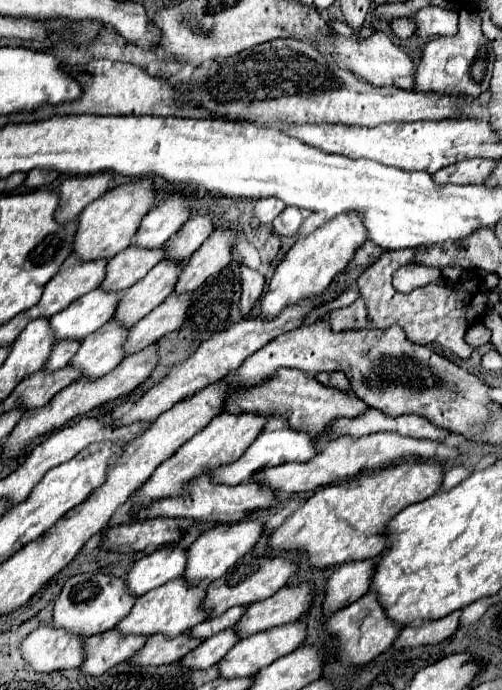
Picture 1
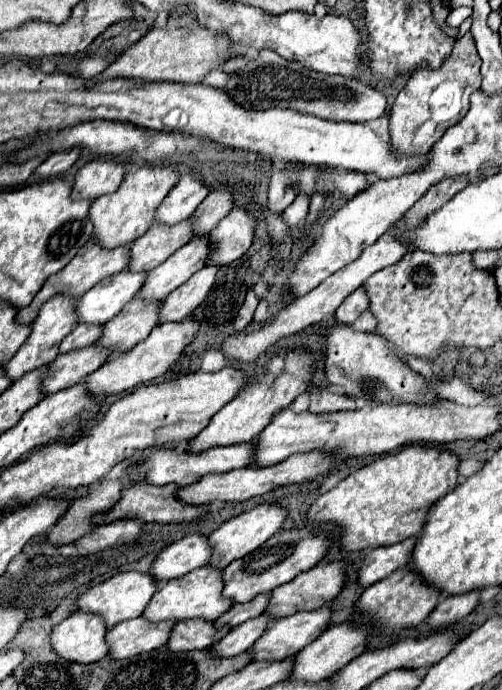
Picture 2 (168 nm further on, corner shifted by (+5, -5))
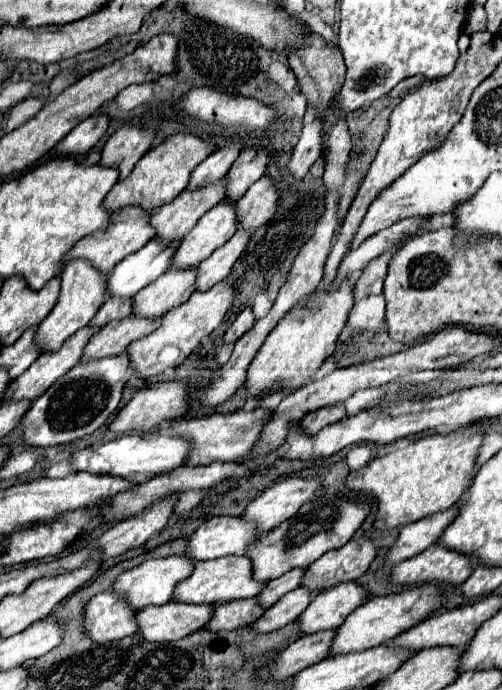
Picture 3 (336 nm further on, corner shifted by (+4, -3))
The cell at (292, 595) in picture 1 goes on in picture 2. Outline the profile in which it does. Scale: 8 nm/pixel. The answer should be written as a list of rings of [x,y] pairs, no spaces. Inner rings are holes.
[[[346,560],[316,564],[314,568],[298,574],[288,584],[282,584],[280,588],[272,590],[272,600],[270,600],[268,608],[266,608],[266,612],[274,614],[274,618],[284,618],[284,616],[292,616],[292,614],[302,612],[302,610],[320,608],[326,602],[334,600],[340,594],[340,590],[344,588],[344,584],[346,584]]]

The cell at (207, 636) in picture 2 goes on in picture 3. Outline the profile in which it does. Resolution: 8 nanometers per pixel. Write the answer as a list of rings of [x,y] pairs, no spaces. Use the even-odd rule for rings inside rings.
[[[255,598],[233,600],[227,604],[213,606],[213,616],[205,624],[207,632],[229,632],[235,628],[245,628],[263,614],[263,608]]]

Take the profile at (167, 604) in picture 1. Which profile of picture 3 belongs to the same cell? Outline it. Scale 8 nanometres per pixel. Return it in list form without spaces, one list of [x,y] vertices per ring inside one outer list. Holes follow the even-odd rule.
[[[225,556],[225,558],[215,558],[207,562],[197,562],[191,576],[175,586],[173,592],[173,602],[185,602],[185,604],[225,604],[231,600],[243,600],[243,598],[255,598],[257,592],[265,584],[255,582],[251,578],[251,562],[245,556]]]

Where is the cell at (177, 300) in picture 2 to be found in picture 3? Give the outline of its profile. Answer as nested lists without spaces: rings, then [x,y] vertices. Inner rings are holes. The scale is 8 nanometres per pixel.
[[[235,232],[235,236],[225,246],[221,246],[207,260],[203,260],[197,268],[195,292],[207,292],[217,282],[225,280],[227,274],[231,272],[231,266],[235,264],[239,254],[245,250],[249,238],[251,238],[251,234],[247,234],[247,232]]]

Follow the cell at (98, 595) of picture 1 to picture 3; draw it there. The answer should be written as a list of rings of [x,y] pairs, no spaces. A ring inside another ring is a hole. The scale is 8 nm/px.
[[[167,556],[167,558],[157,558],[157,560],[145,560],[143,564],[123,572],[121,576],[117,576],[111,590],[115,594],[119,594],[131,606],[131,610],[139,612],[147,606],[167,604],[171,600],[175,584],[185,580],[191,574],[191,570],[193,570],[193,562],[187,556]]]

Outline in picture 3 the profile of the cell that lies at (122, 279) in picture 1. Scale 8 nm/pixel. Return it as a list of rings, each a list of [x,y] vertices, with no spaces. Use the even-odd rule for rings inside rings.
[[[219,180],[203,190],[183,190],[173,202],[157,208],[151,216],[151,228],[155,230],[155,238],[163,244],[179,242],[191,228],[195,228],[197,220],[207,214],[215,204],[223,200],[225,182]]]

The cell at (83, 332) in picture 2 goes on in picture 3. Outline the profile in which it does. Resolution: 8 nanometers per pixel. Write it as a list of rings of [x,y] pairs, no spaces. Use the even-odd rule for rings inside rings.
[[[109,298],[103,302],[99,312],[93,316],[89,322],[91,328],[103,328],[111,320],[123,320],[131,314],[131,298],[129,300],[119,300],[119,298]]]

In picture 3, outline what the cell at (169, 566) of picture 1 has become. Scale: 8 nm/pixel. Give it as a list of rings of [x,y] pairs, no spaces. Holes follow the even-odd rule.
[[[213,516],[191,534],[185,554],[191,560],[215,560],[229,554],[243,556],[251,540],[255,540],[251,524],[231,516]]]

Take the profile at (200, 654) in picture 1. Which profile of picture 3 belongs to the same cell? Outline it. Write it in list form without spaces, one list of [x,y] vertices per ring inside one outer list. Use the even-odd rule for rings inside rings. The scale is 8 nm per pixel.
[[[295,588],[295,590],[287,592],[287,596],[277,600],[259,620],[255,620],[251,624],[251,630],[259,632],[259,634],[279,630],[279,628],[287,626],[289,622],[293,622],[303,612],[303,608],[307,608],[309,602],[311,602],[309,590]]]

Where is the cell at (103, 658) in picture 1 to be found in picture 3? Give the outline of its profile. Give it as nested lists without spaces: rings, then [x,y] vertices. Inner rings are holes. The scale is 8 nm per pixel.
[[[167,602],[137,612],[137,626],[147,642],[171,642],[203,628],[211,618],[211,612],[213,606]]]

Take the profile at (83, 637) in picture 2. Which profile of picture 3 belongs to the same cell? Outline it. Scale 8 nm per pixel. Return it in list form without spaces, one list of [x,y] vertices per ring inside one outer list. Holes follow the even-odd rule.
[[[111,590],[93,596],[85,604],[83,634],[91,642],[107,644],[135,634],[135,612]]]

